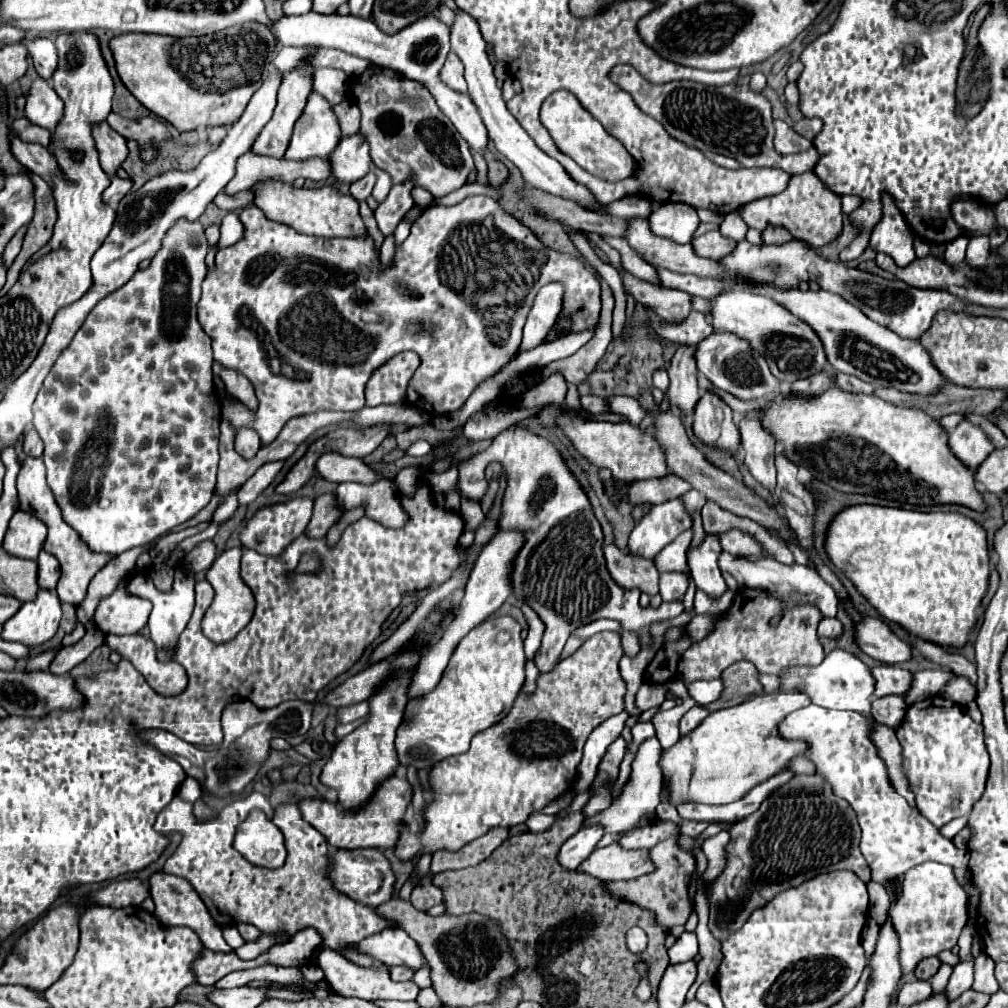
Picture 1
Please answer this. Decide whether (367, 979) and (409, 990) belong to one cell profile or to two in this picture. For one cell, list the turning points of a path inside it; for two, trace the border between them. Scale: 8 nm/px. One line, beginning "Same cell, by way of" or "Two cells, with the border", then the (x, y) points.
Same cell, by way of (388, 985)

